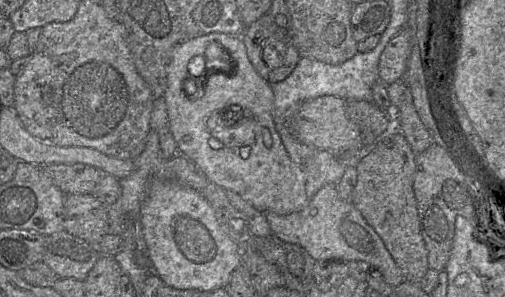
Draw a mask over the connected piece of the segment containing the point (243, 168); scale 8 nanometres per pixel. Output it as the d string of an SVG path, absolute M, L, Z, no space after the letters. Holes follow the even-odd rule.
M213 32L201 33L196 38L188 40L177 46L172 54L171 62L167 68L166 89L163 94L168 113L167 126L171 131L177 144L178 152L189 159L210 183L237 193L242 199L249 202L254 208L264 212L274 212L279 215L288 215L303 210L309 203L305 190L305 175L303 171L289 157L281 136L275 123L274 93L267 79L262 78L250 62L246 46L241 36L231 36L224 33ZM217 50L232 53L237 62L240 55L241 72L237 72L233 60L221 61L215 56ZM189 77L197 79L197 94L187 96L183 89L183 81ZM239 105L249 109L256 119L255 142L250 146L227 147L211 136L207 129L209 116L219 111L222 112L226 106Z

